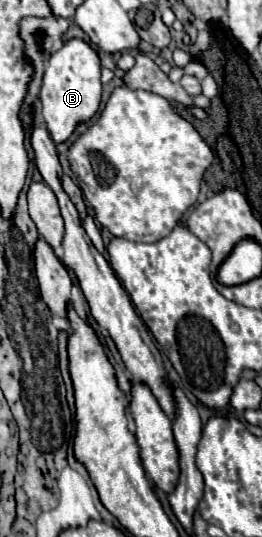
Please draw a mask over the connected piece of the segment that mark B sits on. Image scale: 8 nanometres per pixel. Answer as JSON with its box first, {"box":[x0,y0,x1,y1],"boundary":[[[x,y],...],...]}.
{"box":[40,38,102,142],"boundary":[[[80,38],[66,40],[62,48],[50,56],[44,72],[42,90],[40,90],[40,104],[42,104],[40,112],[48,124],[54,142],[68,140],[80,122],[90,120],[98,112],[98,104],[102,96],[100,70],[102,66],[100,66],[98,50],[90,42]]]}

